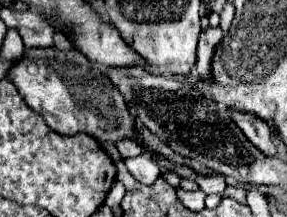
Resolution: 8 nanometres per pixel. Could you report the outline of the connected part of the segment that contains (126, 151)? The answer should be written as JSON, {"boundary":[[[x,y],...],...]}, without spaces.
{"boundary":[[[124,137],[124,141],[120,141],[120,143],[116,143],[116,149],[120,151],[122,159],[136,157],[136,155],[140,155],[140,153],[144,151],[144,149],[142,149],[142,145],[140,145],[138,141],[132,141],[132,139],[128,139],[128,137]]]}

